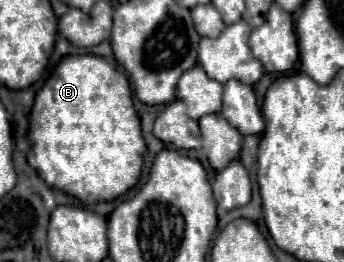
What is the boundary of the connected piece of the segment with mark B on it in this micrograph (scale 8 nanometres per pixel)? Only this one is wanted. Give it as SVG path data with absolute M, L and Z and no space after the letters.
M93 54L65 56L59 62L45 86L35 96L28 138L31 144L27 156L29 165L51 188L57 188L85 205L113 201L129 188L133 188L141 176L143 156L147 152L145 140L141 136L139 116L133 108L133 96L127 76L111 66L105 58Z

